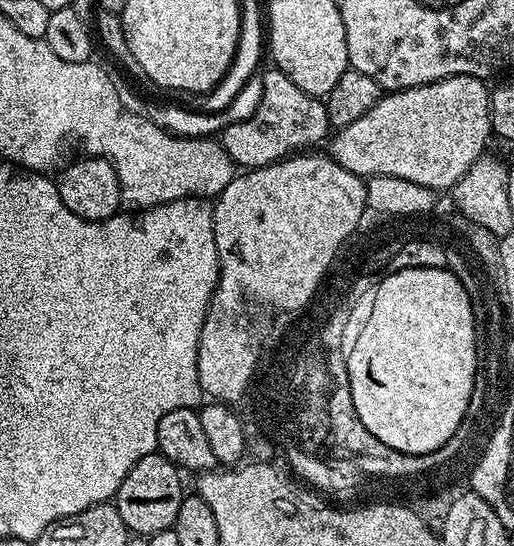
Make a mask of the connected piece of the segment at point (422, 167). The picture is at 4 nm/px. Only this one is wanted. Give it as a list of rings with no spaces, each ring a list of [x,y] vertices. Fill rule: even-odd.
[[[452,76],[439,82],[405,88],[402,92],[390,92],[382,95],[381,100],[375,102],[375,106],[371,106],[367,114],[363,114],[363,118],[332,133],[328,141],[328,155],[336,164],[343,166],[343,170],[351,170],[351,174],[362,178],[390,176],[434,190],[452,189],[486,151],[485,143],[493,132],[493,114],[489,110],[490,95],[490,85],[484,79],[473,76]]]

